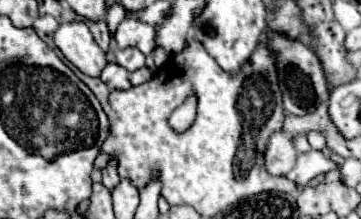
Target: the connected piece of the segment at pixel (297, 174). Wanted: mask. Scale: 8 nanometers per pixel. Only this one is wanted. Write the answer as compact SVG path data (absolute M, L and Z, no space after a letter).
M310 151L310 153L304 153L304 155L298 157L296 167L286 177L296 183L298 191L302 191L302 187L308 185L312 179L316 179L322 173L326 173L330 169L336 169L336 167L338 165L330 159L326 159L322 151Z

